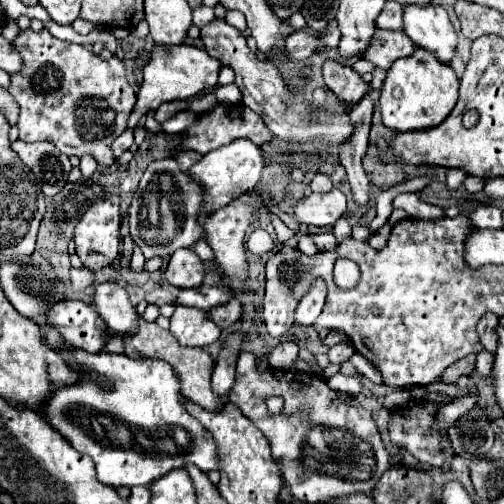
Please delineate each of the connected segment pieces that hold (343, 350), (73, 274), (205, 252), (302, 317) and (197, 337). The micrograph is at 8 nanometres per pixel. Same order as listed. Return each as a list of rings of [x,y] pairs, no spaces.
[[[336,345],[336,347],[332,347],[332,349],[328,351],[328,359],[330,359],[330,363],[342,365],[352,353],[354,353],[354,349],[352,349],[350,345]]]
[[[72,269],[70,271],[70,281],[72,281],[74,291],[82,291],[94,281],[94,275],[88,269]]]
[[[203,240],[197,241],[190,249],[195,252],[203,261],[213,261],[214,253],[211,247]]]
[[[318,279],[312,289],[302,297],[298,309],[296,309],[296,323],[302,325],[304,329],[312,327],[314,321],[318,319],[320,311],[322,311],[322,305],[324,305],[324,299],[326,299],[326,287],[324,283]]]
[[[176,307],[170,317],[170,333],[184,347],[208,347],[220,337],[220,329],[206,319],[206,313],[192,307]]]

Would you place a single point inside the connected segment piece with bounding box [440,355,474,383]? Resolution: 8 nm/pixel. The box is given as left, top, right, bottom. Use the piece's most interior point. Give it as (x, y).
(463, 367)

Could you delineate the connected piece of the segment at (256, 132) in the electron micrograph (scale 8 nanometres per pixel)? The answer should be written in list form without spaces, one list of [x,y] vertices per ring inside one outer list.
[[[220,105],[220,109],[212,109],[206,115],[202,115],[200,123],[188,127],[186,133],[188,135],[186,135],[184,143],[180,145],[180,149],[194,149],[198,153],[208,153],[212,149],[224,147],[224,145],[228,145],[228,143],[232,143],[234,139],[240,139],[240,137],[250,139],[256,145],[264,145],[266,141],[272,139],[272,133],[268,131],[268,127],[260,119],[260,115],[256,115],[252,109],[248,109],[244,105],[236,105],[236,107],[224,107],[224,105]]]

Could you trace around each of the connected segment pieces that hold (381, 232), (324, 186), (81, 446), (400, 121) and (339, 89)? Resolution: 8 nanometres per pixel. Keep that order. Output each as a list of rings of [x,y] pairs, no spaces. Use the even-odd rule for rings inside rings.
[[[386,223],[382,229],[378,229],[376,233],[372,233],[372,235],[370,235],[370,241],[368,241],[368,243],[370,243],[374,249],[380,249],[380,247],[384,247],[384,245],[386,245],[386,241],[388,241],[390,229],[392,229],[392,227]]]
[[[316,173],[314,179],[312,179],[312,183],[310,183],[310,189],[312,189],[314,193],[326,193],[326,191],[332,191],[334,185],[332,185],[332,181],[330,181],[328,175]]]
[[[68,345],[56,349],[56,353],[78,375],[78,381],[56,387],[42,405],[40,417],[60,431],[72,447],[92,457],[102,483],[112,487],[148,485],[186,463],[194,463],[204,473],[218,469],[212,435],[182,407],[180,383],[168,363],[132,359],[124,353],[88,353]],[[88,371],[106,379],[110,387],[100,385]]]
[[[416,47],[410,57],[402,57],[386,71],[380,89],[382,121],[392,131],[418,131],[440,125],[454,109],[458,99],[458,77],[454,69],[442,63],[432,51]]]
[[[326,59],[322,67],[322,75],[326,87],[334,91],[348,105],[358,103],[370,91],[370,87],[362,81],[362,77],[352,67],[346,67],[338,61]]]

